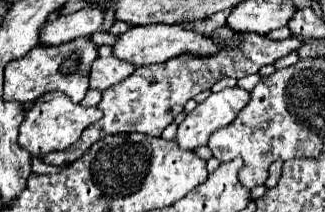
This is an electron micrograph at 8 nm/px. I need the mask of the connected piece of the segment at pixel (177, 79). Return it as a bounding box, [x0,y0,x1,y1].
[45,25,301,165]

